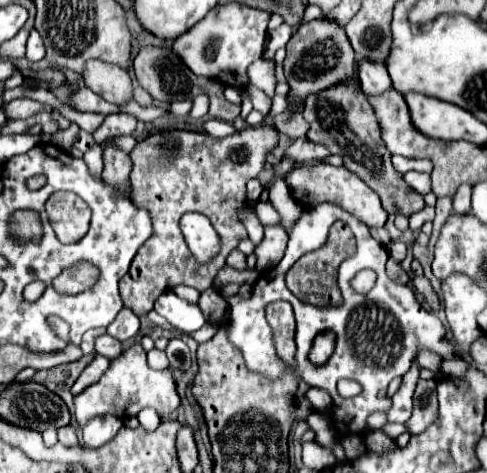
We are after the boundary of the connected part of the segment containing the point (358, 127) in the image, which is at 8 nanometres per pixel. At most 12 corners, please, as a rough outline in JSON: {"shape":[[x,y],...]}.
{"shape":[[354,84],[308,96],[308,140],[338,154],[388,214],[426,204],[390,162]]}

